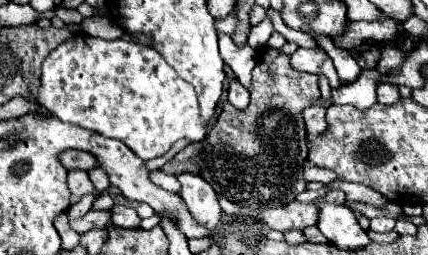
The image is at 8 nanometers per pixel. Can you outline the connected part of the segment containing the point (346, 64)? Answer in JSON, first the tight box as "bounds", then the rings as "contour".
{"bounds":[309,33,362,83],"contour":[[[314,33],[309,34],[312,37],[315,37],[319,46],[324,49],[330,56],[330,59],[334,61],[334,67],[336,67],[336,71],[338,71],[338,75],[340,75],[340,79],[342,79],[342,81],[352,83],[352,81],[360,75],[360,71],[362,71],[362,69],[358,67],[358,63],[354,61],[354,57],[352,57],[348,51],[344,51],[344,49],[336,47],[329,37],[315,35]]]}

